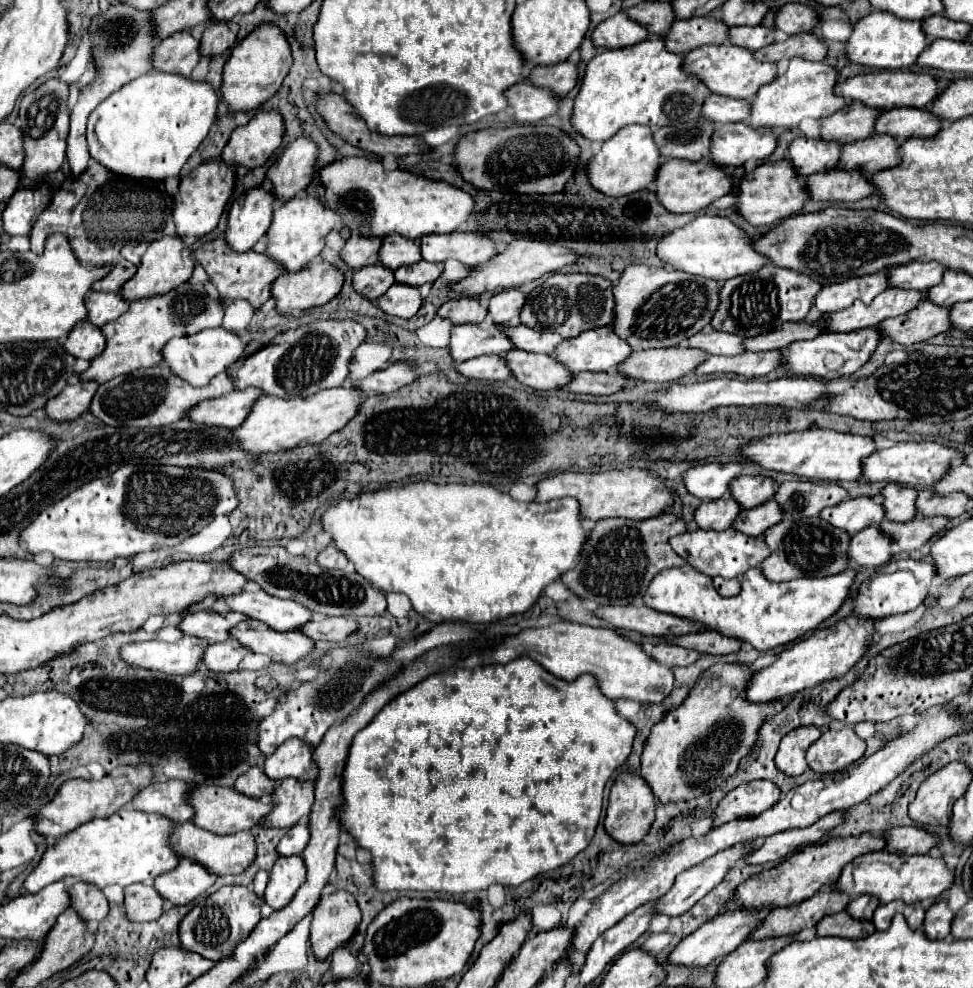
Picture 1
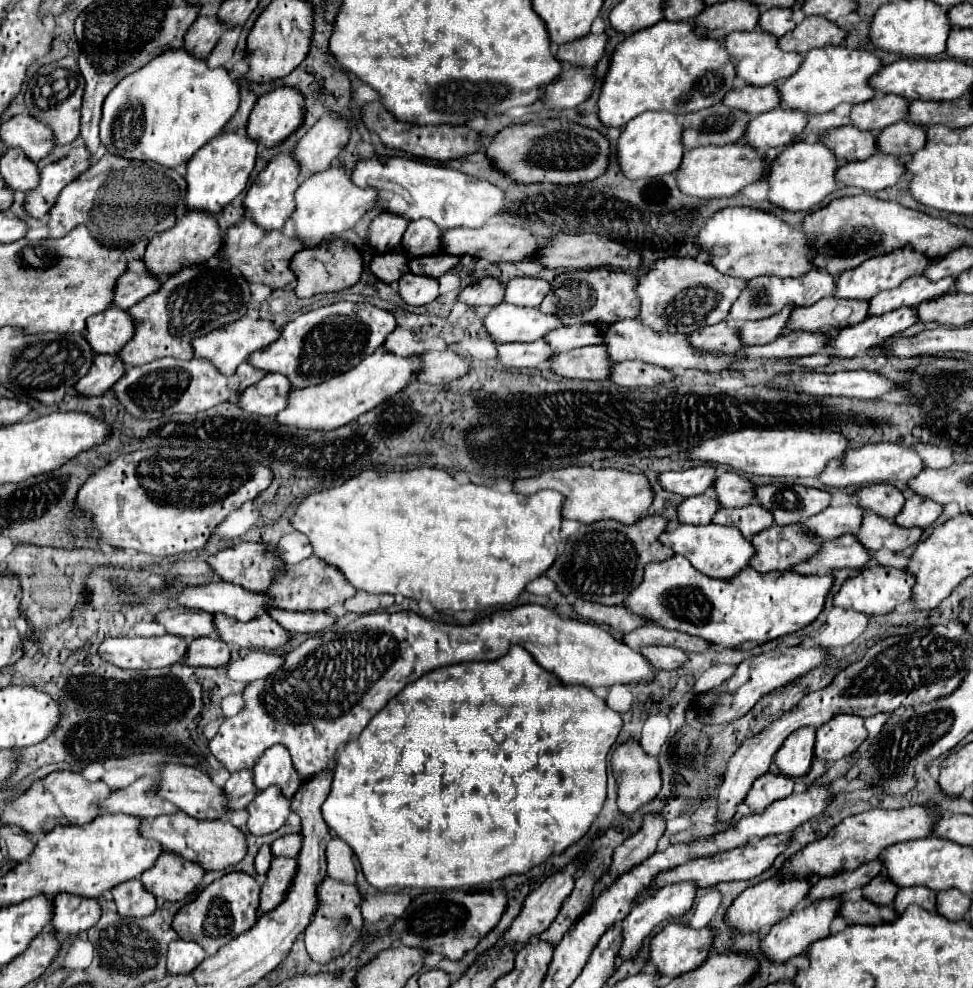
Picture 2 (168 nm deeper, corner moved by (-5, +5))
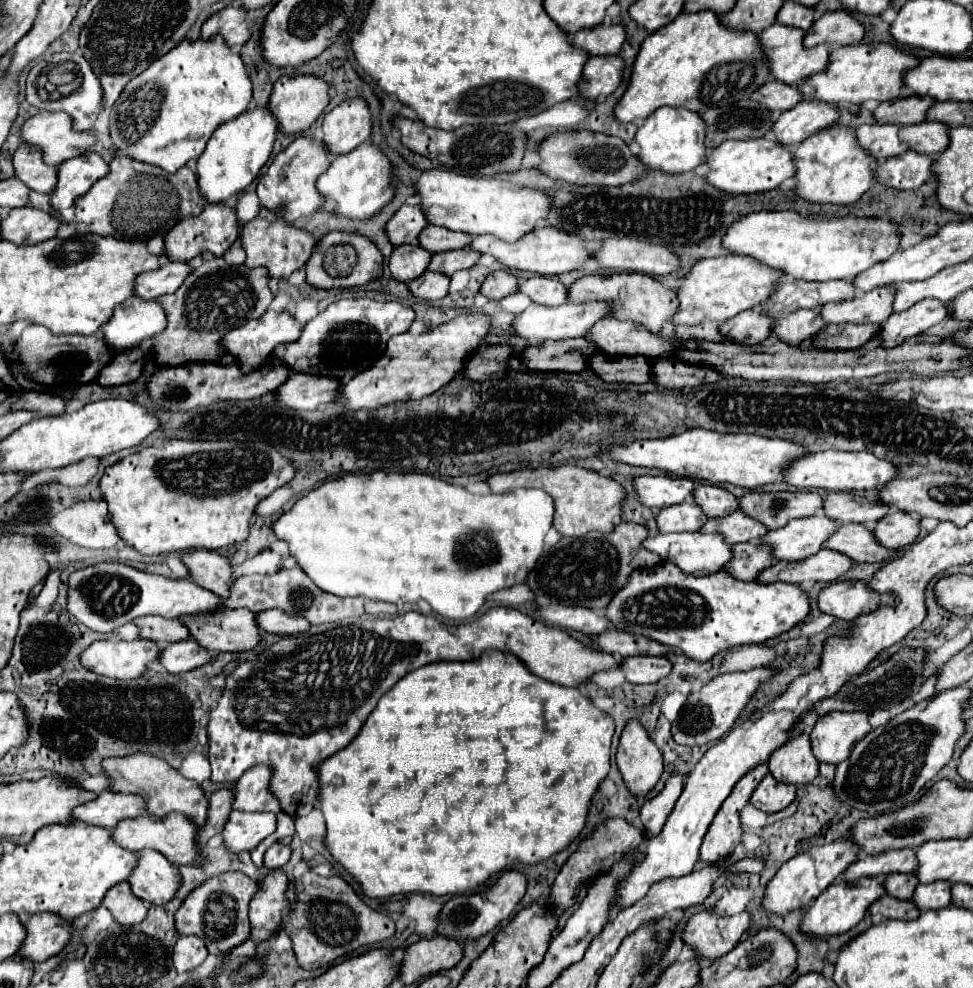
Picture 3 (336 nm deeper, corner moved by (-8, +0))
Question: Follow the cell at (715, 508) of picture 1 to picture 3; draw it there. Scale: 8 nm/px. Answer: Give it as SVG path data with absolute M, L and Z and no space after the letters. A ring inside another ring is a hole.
M685 501L673 507L665 507L655 517L657 529L661 533L681 533L681 531L699 531L707 517L693 501Z

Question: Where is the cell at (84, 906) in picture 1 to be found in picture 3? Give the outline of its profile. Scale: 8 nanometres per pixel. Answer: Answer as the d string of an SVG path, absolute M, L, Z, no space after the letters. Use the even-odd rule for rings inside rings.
M31 915L21 923L27 935L17 951L17 957L29 963L41 963L57 955L71 937L71 925L57 915Z

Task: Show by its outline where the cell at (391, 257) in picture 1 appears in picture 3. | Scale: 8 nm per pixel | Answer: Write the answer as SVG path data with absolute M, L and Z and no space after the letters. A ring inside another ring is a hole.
M427 225L419 235L421 247L431 251L431 253L441 253L441 251L467 247L471 243L471 239L473 239L471 235L457 233L457 231L445 229L445 227L437 227L437 225Z

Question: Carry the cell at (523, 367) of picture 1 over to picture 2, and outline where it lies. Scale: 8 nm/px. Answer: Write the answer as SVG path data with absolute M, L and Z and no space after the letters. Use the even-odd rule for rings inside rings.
M586 346L586 348L554 354L554 358L550 358L550 368L554 374L562 378L606 380L610 362L606 358L604 346Z

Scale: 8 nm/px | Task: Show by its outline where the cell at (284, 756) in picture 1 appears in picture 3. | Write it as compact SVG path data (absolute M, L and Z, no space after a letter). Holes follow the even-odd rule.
M267 765L251 767L241 775L241 779L235 783L233 789L233 809L243 813L255 813L255 811L271 811L279 813L279 801L269 793L269 779L271 769Z

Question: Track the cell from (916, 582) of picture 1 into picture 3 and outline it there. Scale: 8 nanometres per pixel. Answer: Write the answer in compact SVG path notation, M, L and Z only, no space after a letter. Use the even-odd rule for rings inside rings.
M835 581L823 587L817 597L819 611L841 621L853 621L861 613L873 611L879 603L893 605L895 597L871 591L865 581Z

